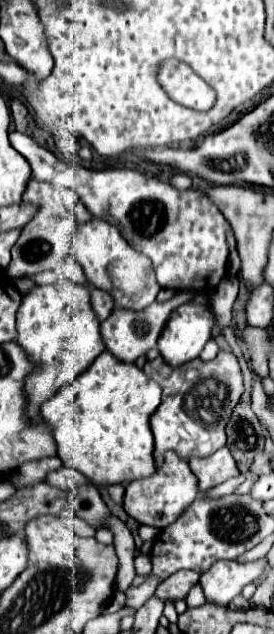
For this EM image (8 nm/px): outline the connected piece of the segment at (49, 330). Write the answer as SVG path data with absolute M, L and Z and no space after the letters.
M68 279L56 281L52 285L36 285L22 297L16 319L18 345L36 365L40 365L26 379L28 415L36 419L40 405L50 399L60 387L88 369L106 347L100 337L100 321L92 309L88 285L76 285Z

